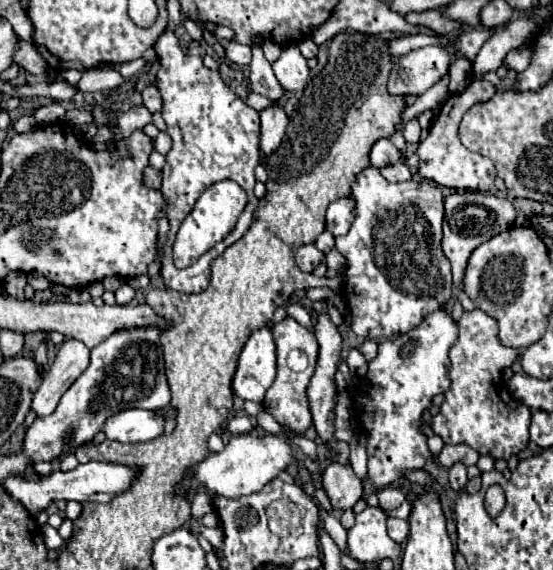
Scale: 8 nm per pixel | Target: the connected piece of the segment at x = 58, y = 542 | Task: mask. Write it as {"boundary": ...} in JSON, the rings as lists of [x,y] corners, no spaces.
{"boundary":[[[45,523],[45,525],[41,527],[41,531],[43,531],[43,539],[45,539],[45,543],[47,543],[47,549],[59,549],[59,547],[65,543],[65,541],[61,539],[59,531],[53,529],[49,523]]]}

